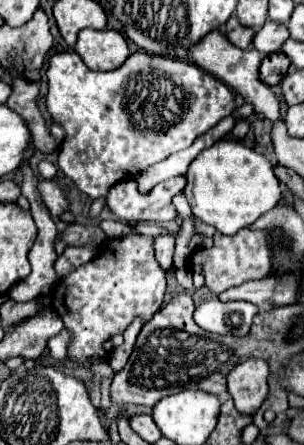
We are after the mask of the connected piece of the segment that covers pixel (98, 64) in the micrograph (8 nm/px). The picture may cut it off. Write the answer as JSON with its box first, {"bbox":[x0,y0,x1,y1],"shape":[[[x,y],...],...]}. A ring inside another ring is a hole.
{"bbox":[74,29,130,71],"shape":[[[82,29],[74,49],[92,71],[118,69],[130,57],[126,39],[112,29]]]}

